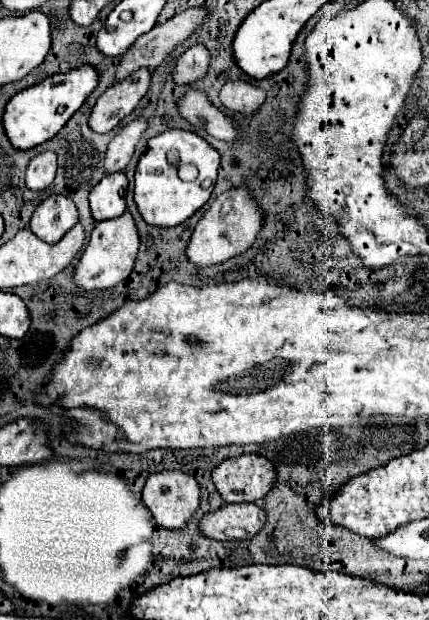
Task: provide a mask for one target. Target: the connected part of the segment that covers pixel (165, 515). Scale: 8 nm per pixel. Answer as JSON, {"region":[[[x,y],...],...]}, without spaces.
{"region":[[[180,470],[150,474],[142,500],[164,528],[182,528],[200,504],[198,482]]]}

